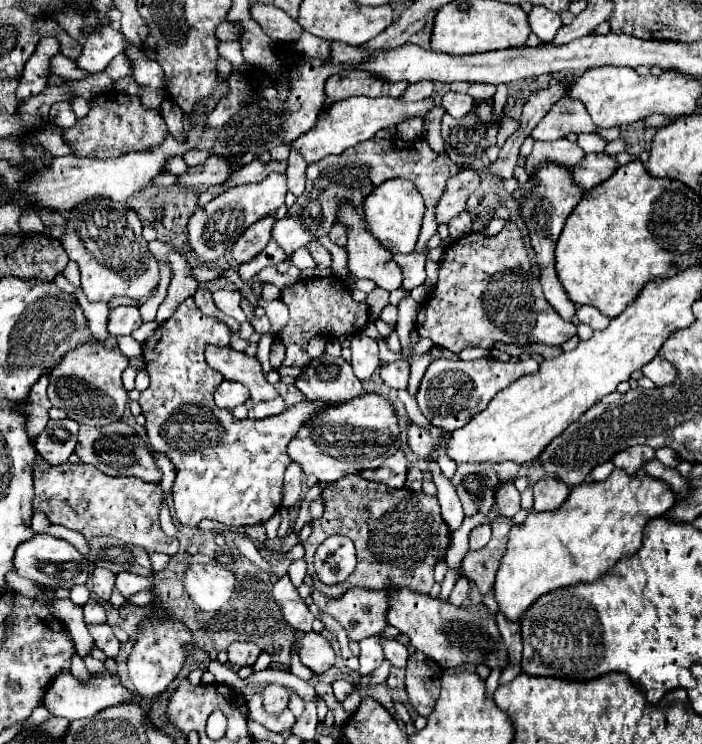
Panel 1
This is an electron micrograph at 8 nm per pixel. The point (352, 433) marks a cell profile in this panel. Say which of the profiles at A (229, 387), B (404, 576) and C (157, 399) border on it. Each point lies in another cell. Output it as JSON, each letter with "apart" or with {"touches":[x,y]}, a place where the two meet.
{"A":"apart","B":{"touches":[342,477]},"C":{"touches":[300,428]}}

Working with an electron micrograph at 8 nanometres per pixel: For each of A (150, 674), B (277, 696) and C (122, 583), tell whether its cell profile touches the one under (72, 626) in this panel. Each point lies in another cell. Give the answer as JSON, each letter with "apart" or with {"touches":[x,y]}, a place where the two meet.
{"A":"apart","B":"apart","C":"apart"}

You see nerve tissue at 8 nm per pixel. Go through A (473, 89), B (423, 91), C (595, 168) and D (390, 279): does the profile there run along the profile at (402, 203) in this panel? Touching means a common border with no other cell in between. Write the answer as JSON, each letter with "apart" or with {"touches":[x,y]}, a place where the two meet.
{"A":"apart","B":"apart","C":"apart","D":{"touches":[374,234]}}

